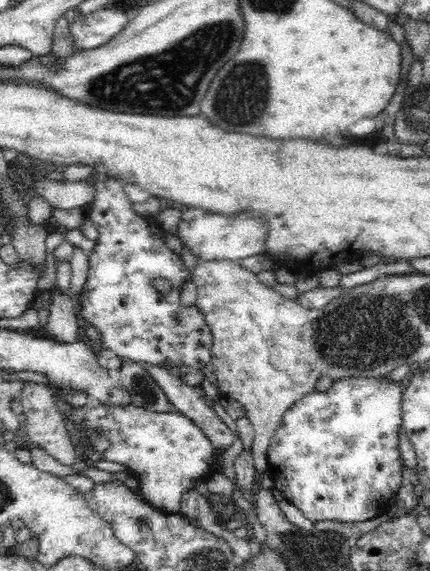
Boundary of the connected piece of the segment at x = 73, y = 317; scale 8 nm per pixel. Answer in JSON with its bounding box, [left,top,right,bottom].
[47,285,78,344]

